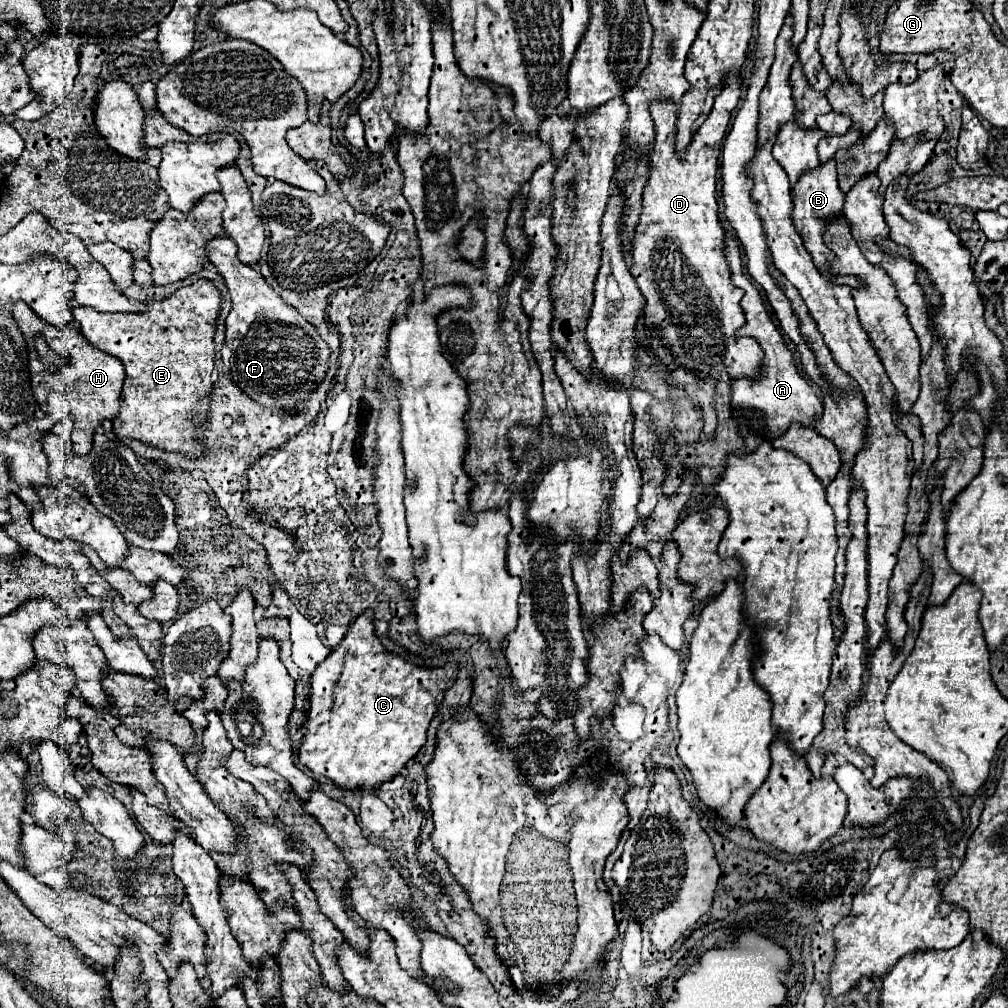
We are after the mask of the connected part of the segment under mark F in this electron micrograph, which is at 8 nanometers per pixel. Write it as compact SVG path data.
M215 236L205 244L205 252L217 272L225 278L225 286L231 294L225 340L233 350L231 376L235 384L263 406L273 410L279 410L279 406L295 410L297 402L305 400L307 394L325 378L329 346L297 310L287 306L279 294L265 284L259 272L241 264L237 258L237 246L229 236Z

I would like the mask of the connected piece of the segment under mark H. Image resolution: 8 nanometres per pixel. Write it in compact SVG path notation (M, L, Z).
M15 302L13 304L13 312L11 312L15 324L19 326L27 346L29 346L29 372L39 372L39 366L43 364L43 360L39 358L39 354L33 348L35 336L41 336L49 348L53 348L57 354L67 354L67 366L63 370L55 372L55 390L63 390L67 392L67 398L71 400L73 408L79 408L79 418L73 418L73 432L71 432L71 440L73 440L73 452L79 456L85 456L91 450L91 442L93 442L93 434L97 432L97 428L101 426L101 422L105 418L113 418L119 410L119 396L121 396L121 386L125 380L125 370L123 364L91 346L81 332L77 330L77 324L71 322L65 328L55 328L49 326L47 322L39 320L39 316L35 316L35 312L23 302Z

